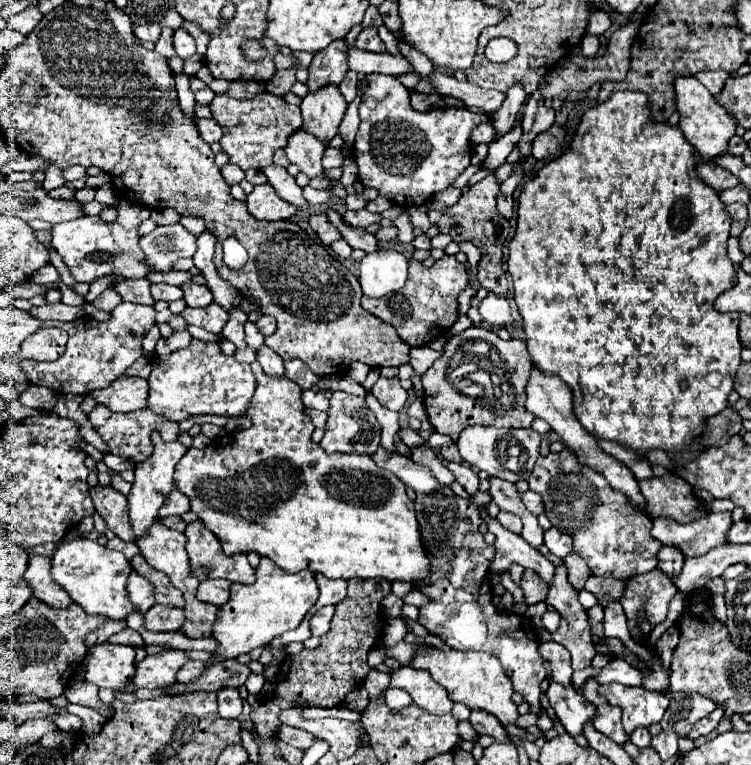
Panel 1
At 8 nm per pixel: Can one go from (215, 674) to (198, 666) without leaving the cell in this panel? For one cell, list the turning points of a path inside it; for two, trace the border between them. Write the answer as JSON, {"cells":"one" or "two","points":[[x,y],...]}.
{"cells":"two","points":[[176,681],[185,684],[189,683],[190,681],[192,681],[192,679],[198,678],[207,669],[207,666]]}

